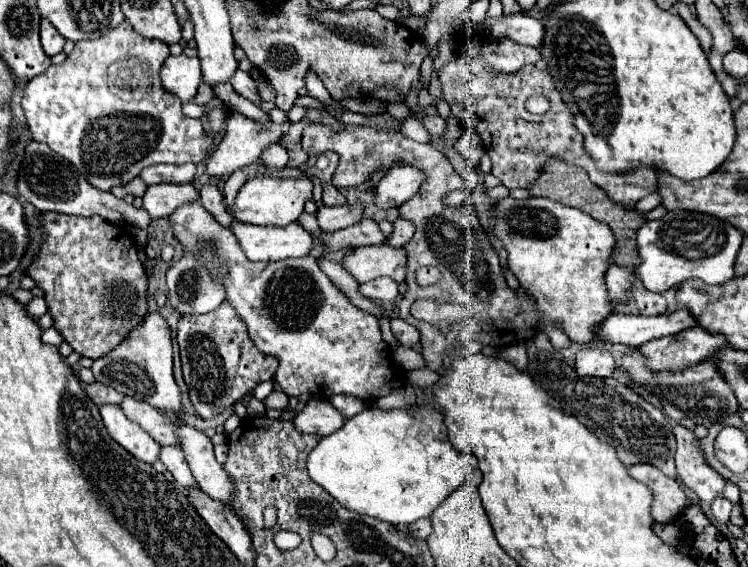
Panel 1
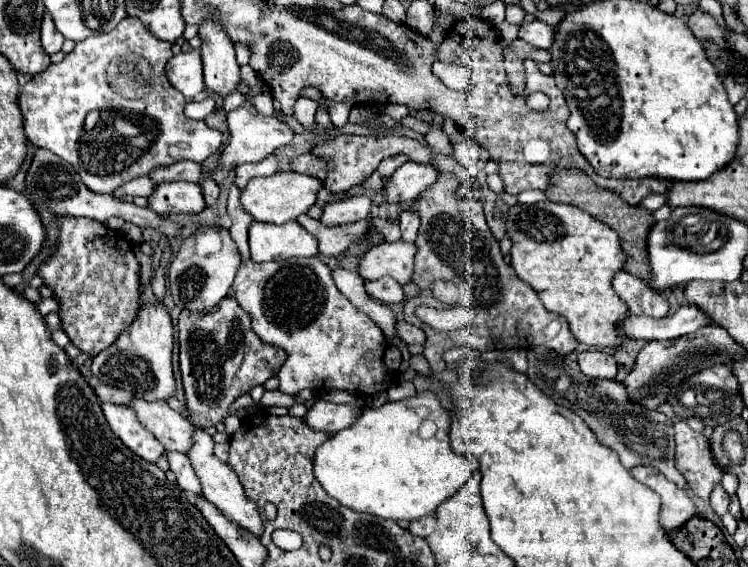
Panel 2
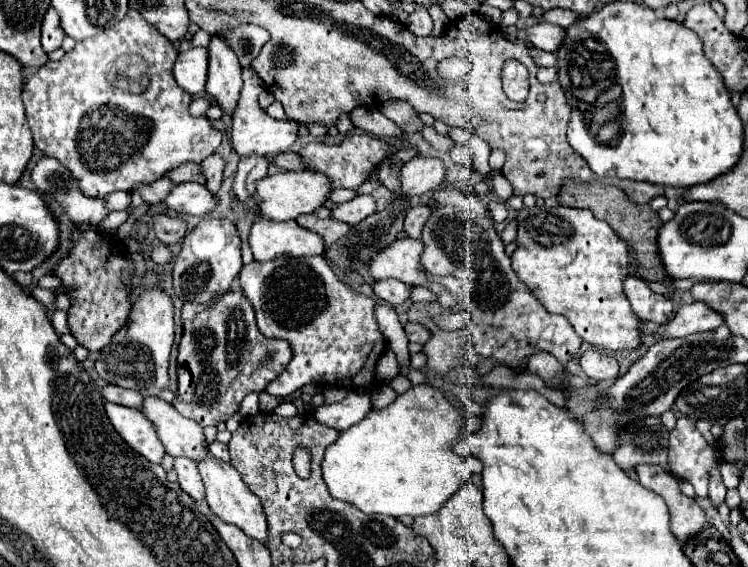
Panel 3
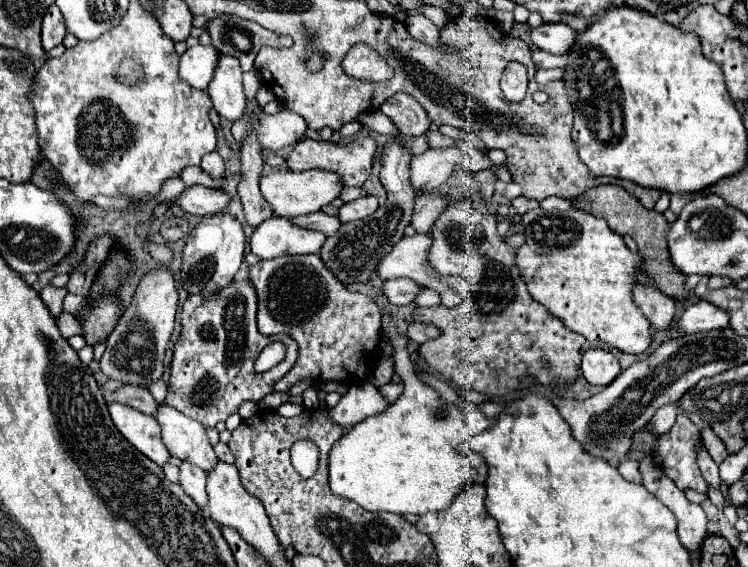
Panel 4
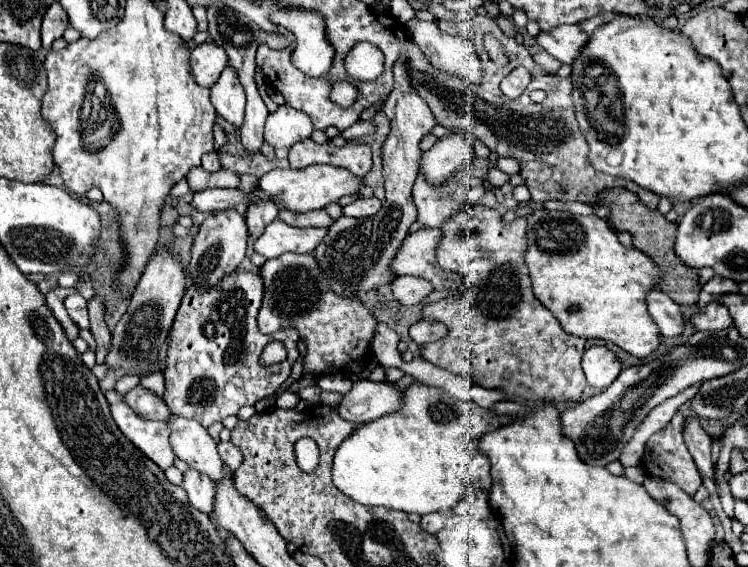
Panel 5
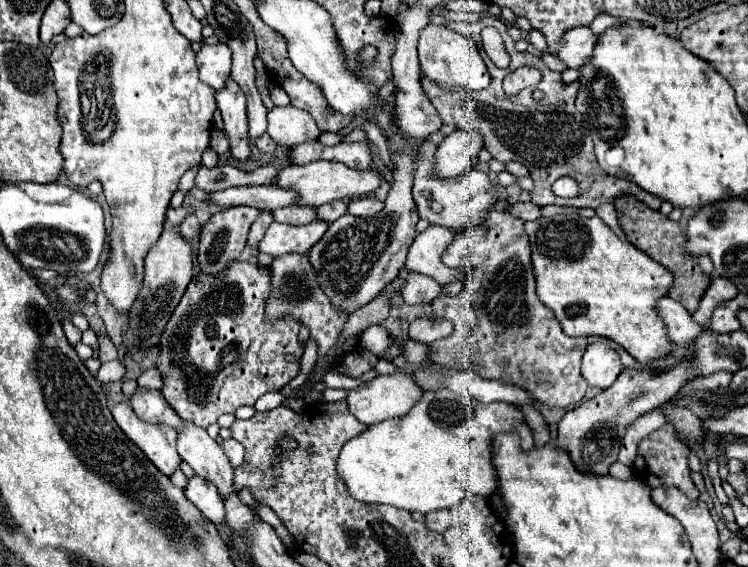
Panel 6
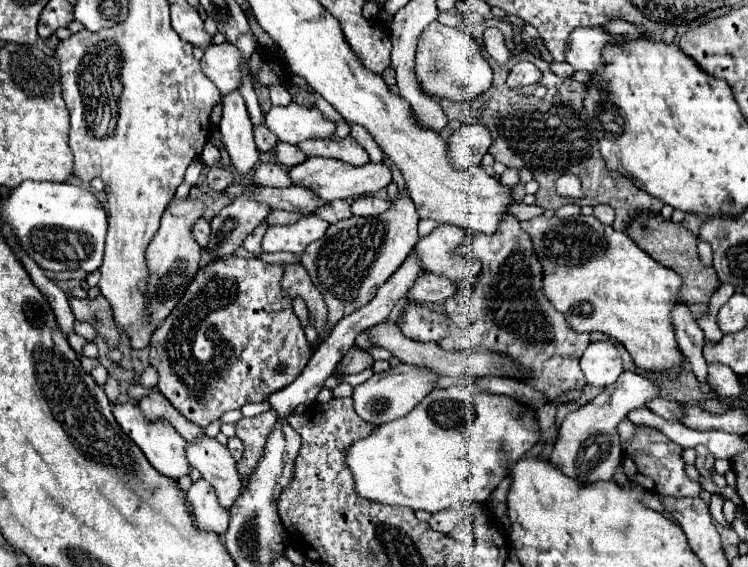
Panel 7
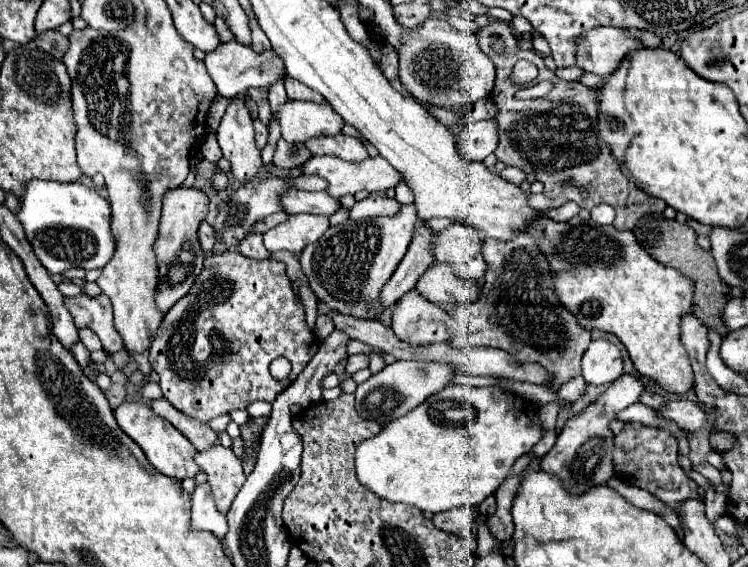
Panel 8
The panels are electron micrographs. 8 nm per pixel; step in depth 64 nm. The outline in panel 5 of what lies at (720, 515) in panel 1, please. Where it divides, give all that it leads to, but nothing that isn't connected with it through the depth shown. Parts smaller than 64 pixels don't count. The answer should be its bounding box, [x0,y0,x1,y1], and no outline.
[684,416,714,478]

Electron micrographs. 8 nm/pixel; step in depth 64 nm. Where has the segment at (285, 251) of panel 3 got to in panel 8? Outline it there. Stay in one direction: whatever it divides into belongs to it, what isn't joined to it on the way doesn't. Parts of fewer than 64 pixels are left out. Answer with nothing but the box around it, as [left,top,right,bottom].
[264,214,328,254]

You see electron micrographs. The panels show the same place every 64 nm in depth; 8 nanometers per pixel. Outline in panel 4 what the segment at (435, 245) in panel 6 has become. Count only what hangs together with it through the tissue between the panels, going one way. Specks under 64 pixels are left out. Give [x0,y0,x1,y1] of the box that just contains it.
[378,234,464,308]

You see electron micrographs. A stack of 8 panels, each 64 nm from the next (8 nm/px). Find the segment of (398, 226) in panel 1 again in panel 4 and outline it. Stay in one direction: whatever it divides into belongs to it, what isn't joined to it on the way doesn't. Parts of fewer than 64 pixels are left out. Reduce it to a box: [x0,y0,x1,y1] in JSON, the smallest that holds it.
[412,194,448,232]

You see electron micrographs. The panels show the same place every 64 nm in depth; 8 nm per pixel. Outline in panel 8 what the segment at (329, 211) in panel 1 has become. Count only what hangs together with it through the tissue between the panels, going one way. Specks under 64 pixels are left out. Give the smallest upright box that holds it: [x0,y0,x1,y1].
[350,194,402,220]

